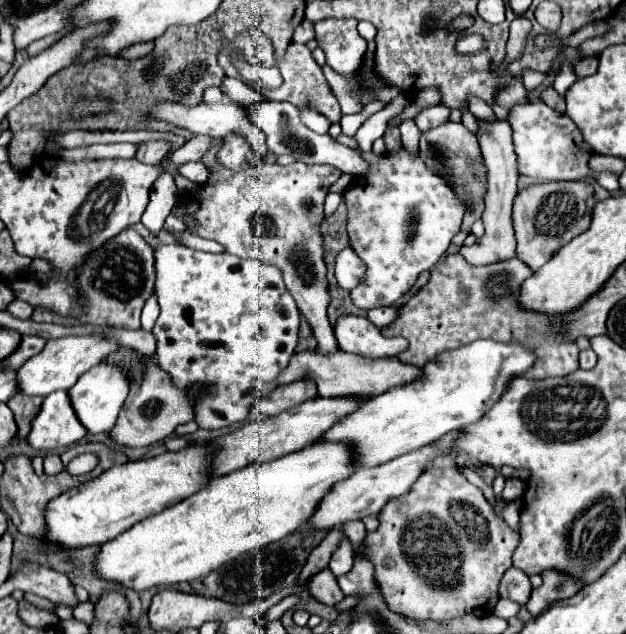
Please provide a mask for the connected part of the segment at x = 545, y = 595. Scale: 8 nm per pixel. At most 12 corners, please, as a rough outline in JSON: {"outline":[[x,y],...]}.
{"outline":[[557,569],[541,573],[525,605],[533,617],[551,603],[569,599],[583,585]]}

